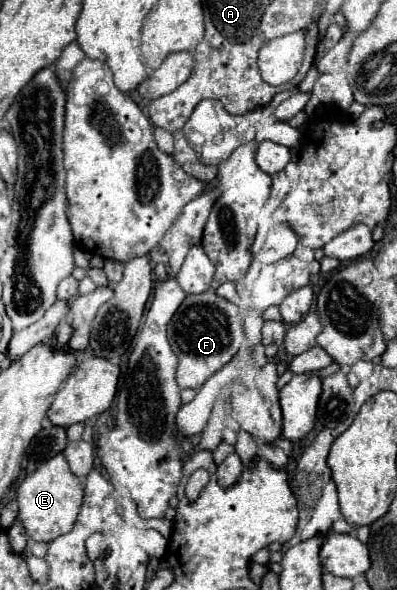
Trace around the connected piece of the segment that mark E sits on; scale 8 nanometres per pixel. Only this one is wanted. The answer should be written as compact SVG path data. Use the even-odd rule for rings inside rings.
M55 455L49 461L41 463L35 473L27 475L25 481L17 489L17 501L19 501L19 521L25 527L29 539L33 541L45 541L51 543L63 533L69 533L81 501L83 501L83 485L81 481L69 471L69 465L63 455Z

